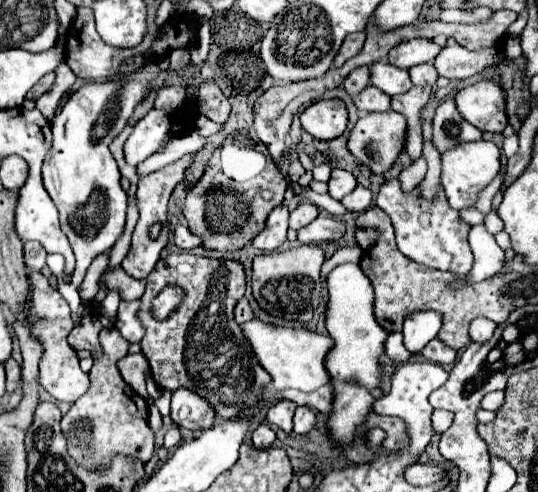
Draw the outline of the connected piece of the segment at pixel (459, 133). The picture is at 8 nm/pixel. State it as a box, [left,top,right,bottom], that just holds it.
[432,98,482,152]

